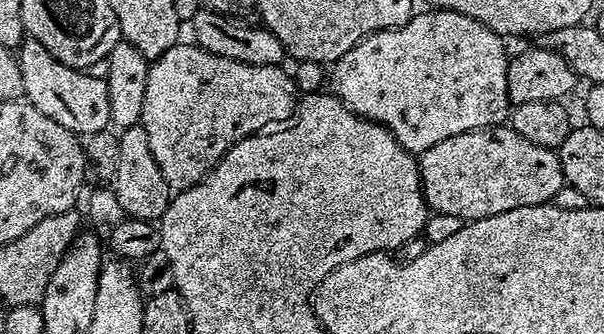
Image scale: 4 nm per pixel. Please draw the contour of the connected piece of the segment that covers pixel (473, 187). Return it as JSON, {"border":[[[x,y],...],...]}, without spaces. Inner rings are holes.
{"border":[[[492,126],[469,130],[465,134],[453,134],[437,146],[429,146],[418,157],[419,186],[427,199],[428,209],[443,216],[456,216],[459,222],[484,220],[493,214],[505,214],[505,210],[517,210],[521,206],[537,206],[554,201],[557,190],[565,183],[558,155],[550,148],[542,148],[521,138],[509,126]]]}

